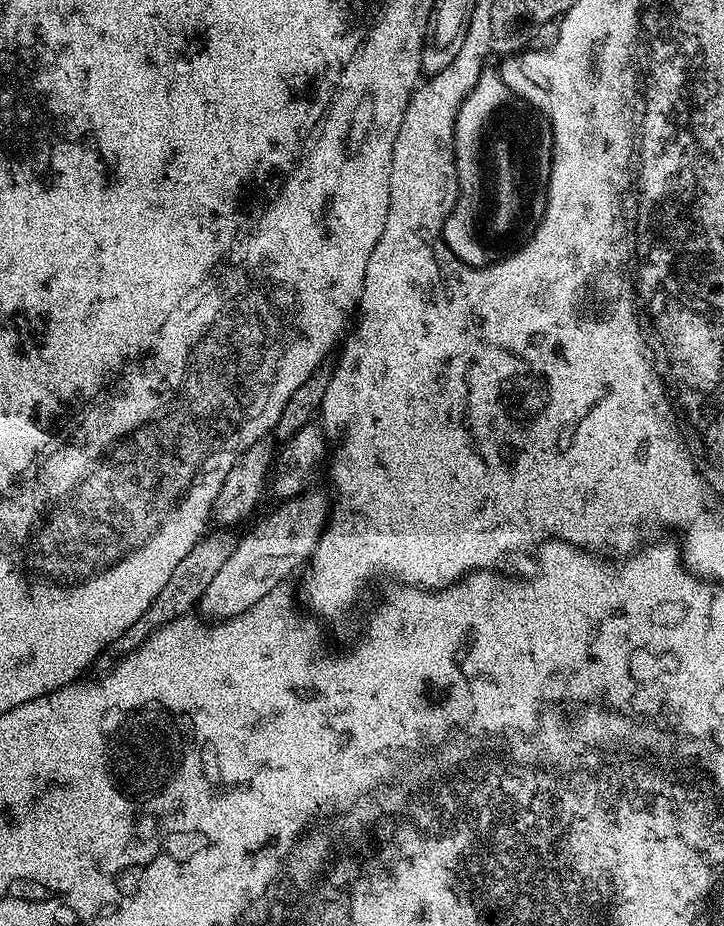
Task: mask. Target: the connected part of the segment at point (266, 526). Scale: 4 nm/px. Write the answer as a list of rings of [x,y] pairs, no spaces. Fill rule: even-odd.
[[[307,490],[290,500],[276,504],[269,516],[264,516],[241,540],[232,546],[232,553],[214,574],[206,594],[202,594],[198,612],[205,621],[223,622],[250,610],[254,602],[262,602],[270,590],[281,587],[291,572],[305,567],[312,559],[312,551],[318,538],[324,533],[330,511],[329,497]]]

